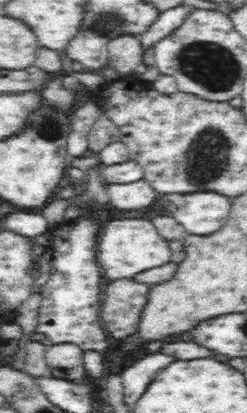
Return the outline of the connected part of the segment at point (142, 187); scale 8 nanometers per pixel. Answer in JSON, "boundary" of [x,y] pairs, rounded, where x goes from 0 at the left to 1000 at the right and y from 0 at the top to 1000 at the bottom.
{"boundary":[[[571,433],[522,446],[429,446],[433,475],[474,508],[571,508],[619,494],[640,465]]]}

